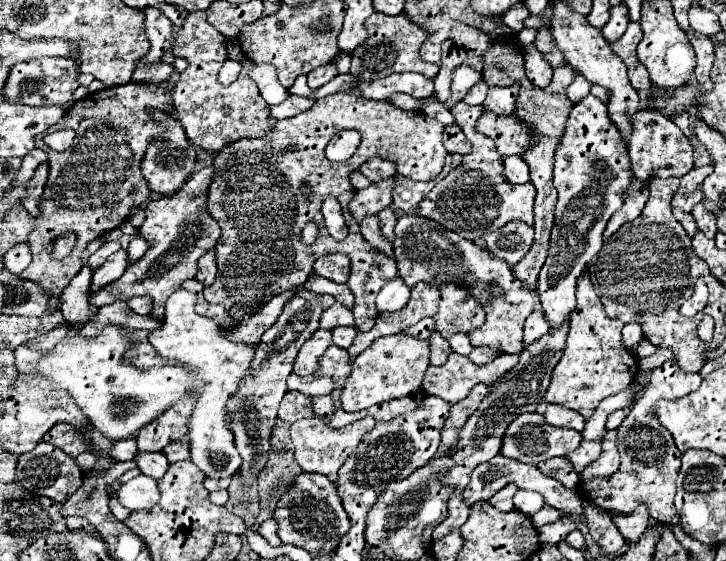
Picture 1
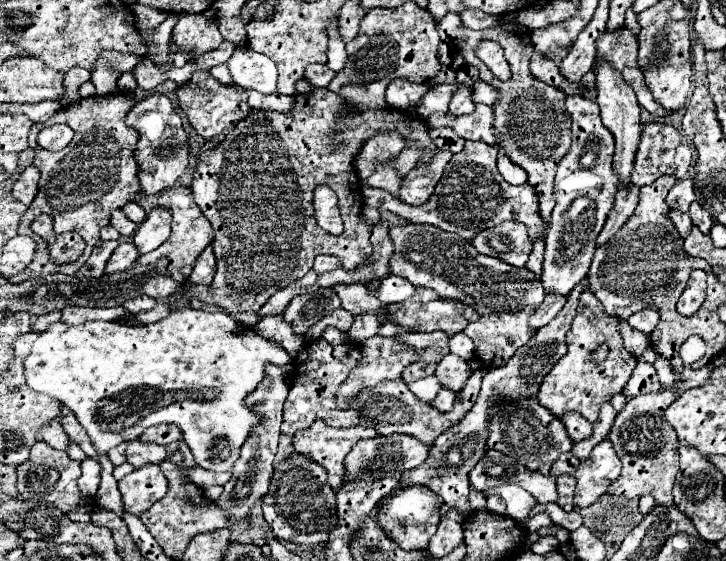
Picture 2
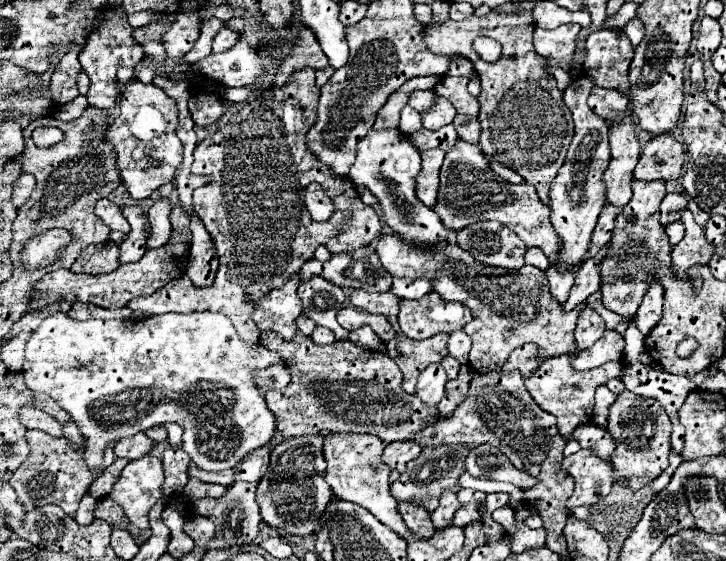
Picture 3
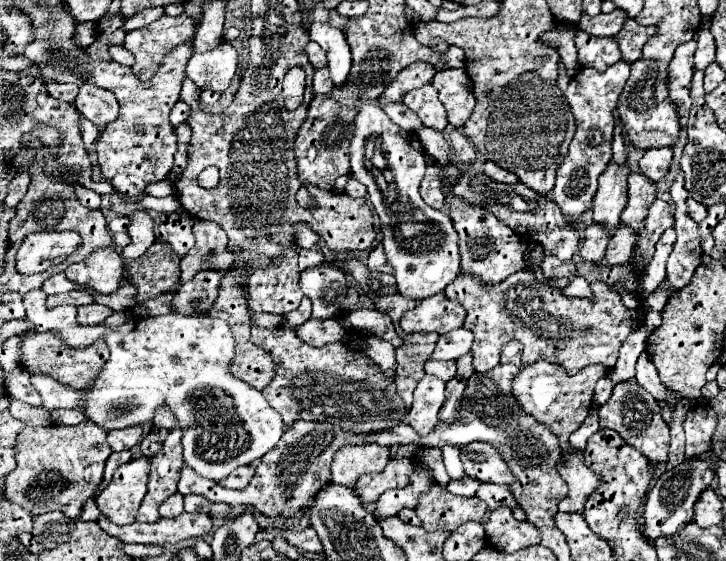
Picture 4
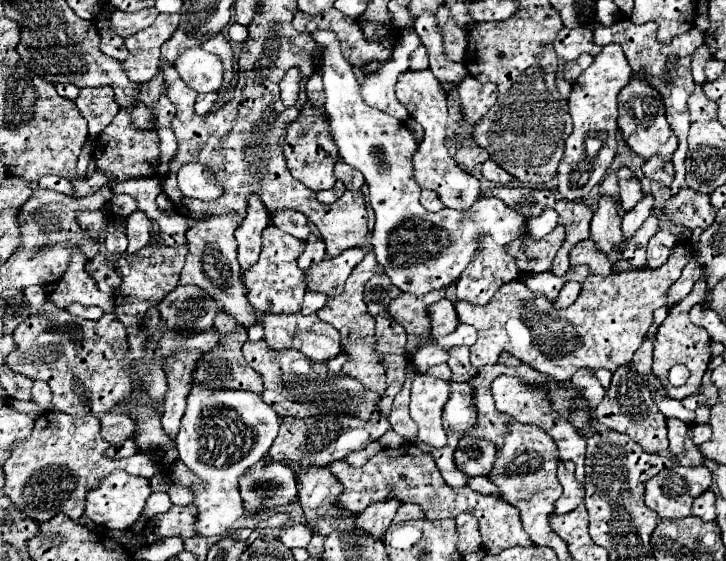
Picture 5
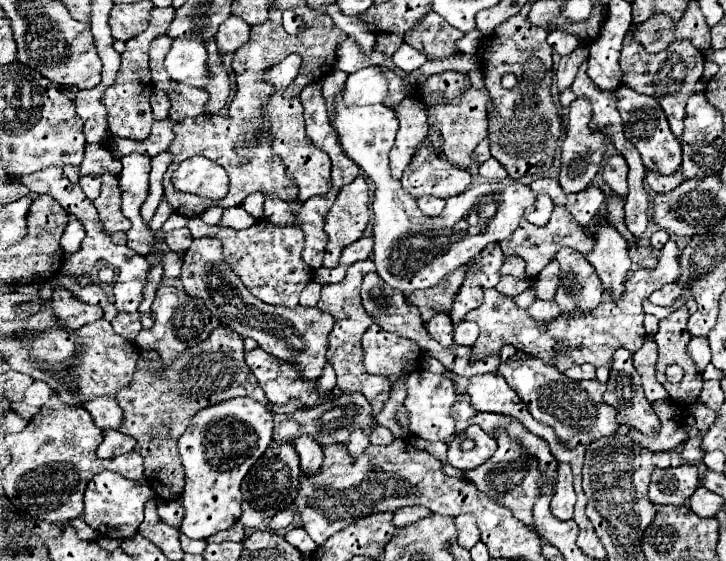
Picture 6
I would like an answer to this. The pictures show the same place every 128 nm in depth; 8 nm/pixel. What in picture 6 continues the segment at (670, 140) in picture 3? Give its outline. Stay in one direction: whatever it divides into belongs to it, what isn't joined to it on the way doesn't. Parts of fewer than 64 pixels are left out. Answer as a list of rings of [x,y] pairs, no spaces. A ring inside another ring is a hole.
[[[648,170],[646,172],[646,184],[654,190],[654,192],[670,192],[674,190],[678,184],[684,182],[684,176],[682,176],[682,170],[676,170],[674,174],[670,176],[664,176],[660,172],[654,172],[654,170]]]

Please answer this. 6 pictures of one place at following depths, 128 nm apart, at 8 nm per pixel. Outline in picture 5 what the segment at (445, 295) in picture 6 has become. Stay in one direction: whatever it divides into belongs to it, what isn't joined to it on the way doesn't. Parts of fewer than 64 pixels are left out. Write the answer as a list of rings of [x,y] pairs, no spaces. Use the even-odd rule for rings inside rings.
[[[446,288],[436,290],[436,292],[428,292],[424,296],[412,296],[412,294],[400,294],[398,298],[392,300],[392,304],[388,306],[388,314],[400,324],[404,326],[406,334],[408,334],[408,346],[412,344],[420,344],[420,338],[430,336],[430,320],[426,316],[426,306],[438,302],[444,298]]]

